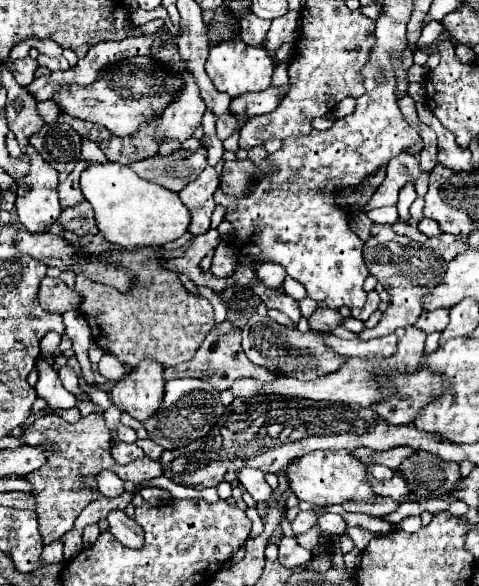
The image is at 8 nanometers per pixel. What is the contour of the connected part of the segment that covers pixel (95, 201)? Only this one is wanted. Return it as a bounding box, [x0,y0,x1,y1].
[80,165,192,249]

